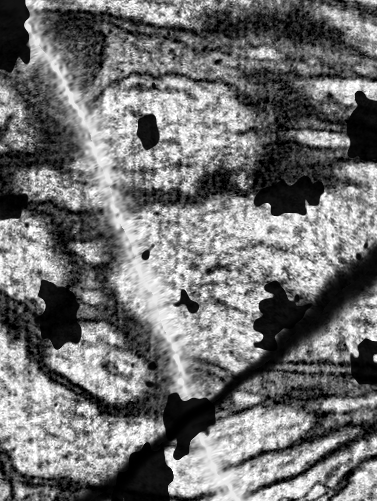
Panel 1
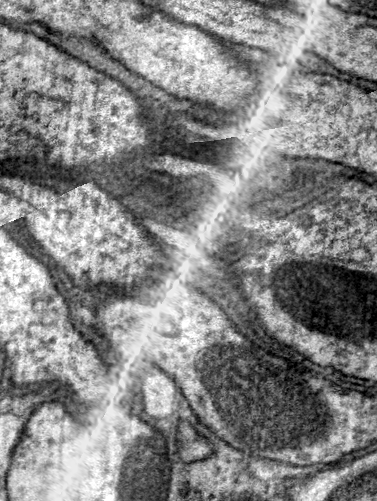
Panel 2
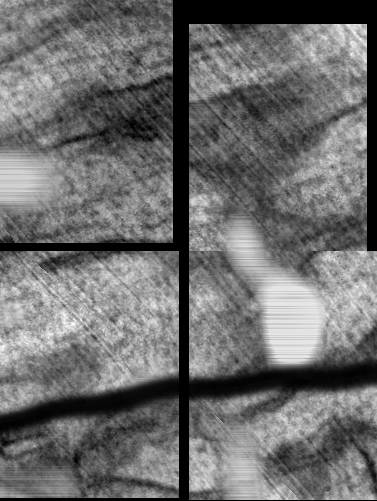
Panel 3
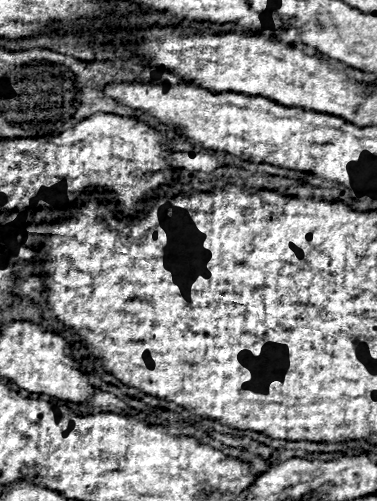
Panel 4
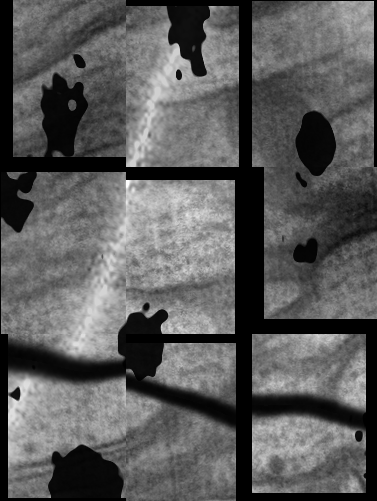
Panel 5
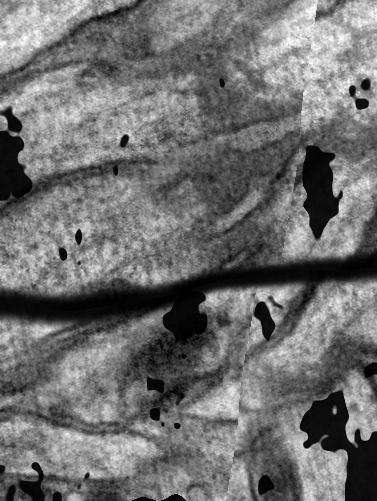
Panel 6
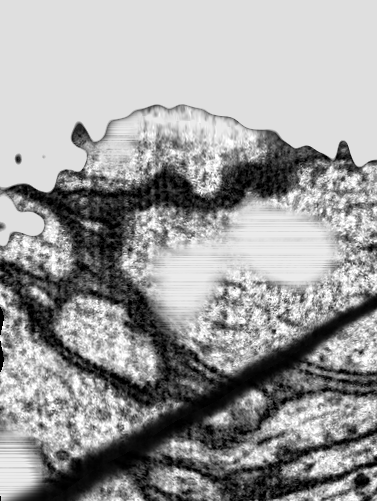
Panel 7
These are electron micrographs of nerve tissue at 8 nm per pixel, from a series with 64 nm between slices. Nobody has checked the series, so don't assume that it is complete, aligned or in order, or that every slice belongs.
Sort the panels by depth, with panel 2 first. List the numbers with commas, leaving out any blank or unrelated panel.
2, 6, 3, 5, 1, 7, 4

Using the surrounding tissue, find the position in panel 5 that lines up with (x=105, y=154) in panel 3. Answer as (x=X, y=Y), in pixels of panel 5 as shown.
(x=119, y=182)

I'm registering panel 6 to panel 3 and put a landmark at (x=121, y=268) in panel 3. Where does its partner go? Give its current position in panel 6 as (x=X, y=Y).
(x=117, y=185)

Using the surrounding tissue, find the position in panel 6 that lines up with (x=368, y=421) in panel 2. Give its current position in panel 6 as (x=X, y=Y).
(x=50, y=384)

